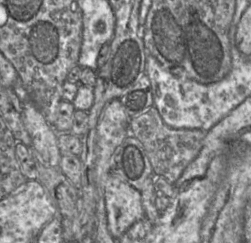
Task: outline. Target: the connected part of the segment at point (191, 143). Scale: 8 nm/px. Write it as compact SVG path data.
M155 107L129 121L130 132L144 146L155 175L175 183L185 168L199 155L206 131L173 129L166 125Z

